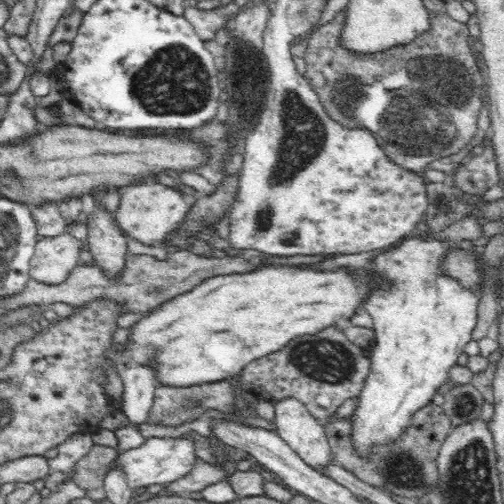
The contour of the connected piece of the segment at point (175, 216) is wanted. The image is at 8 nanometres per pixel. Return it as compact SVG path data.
M153 181L147 184L136 183L122 190L122 202L115 220L120 222L120 230L124 228L132 236L136 236L136 240L144 244L154 244L164 240L164 236L170 234L172 230L179 229L190 209L191 200L175 187Z

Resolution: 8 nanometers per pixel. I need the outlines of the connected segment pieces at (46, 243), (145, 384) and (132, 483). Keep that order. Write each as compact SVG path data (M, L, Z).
M68 232L53 237L41 236L30 262L31 279L49 285L66 281L80 266L81 253L85 249L88 245Z
M136 366L126 371L120 370L118 374L125 387L123 412L132 424L146 422L159 384L154 382L154 371L145 369L145 366Z
M153 437L145 439L140 448L131 448L119 453L119 455L108 463L108 470L116 470L124 475L129 487L135 491L138 488L148 488L149 486L166 487L178 478L186 476L195 465L197 454L195 453L194 441L188 437L179 438L159 438Z

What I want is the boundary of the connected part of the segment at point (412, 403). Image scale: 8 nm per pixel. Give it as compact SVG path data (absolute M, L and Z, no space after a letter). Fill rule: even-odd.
M408 240L404 246L400 246L400 248L392 250L392 252L388 252L388 254L380 256L380 258L372 264L374 270L386 272L386 274L396 282L396 288L394 288L392 292L372 296L370 302L368 302L368 298L366 298L366 304L364 304L368 314L373 318L375 340L372 342L372 346L370 347L371 354L368 356L371 361L371 373L368 374L367 380L363 383L363 389L358 393L356 406L353 411L354 426L352 430L352 441L354 441L356 451L358 451L360 455L366 455L367 457L367 452L374 445L379 445L380 443L384 443L384 445L388 443L389 445L390 443L393 443L409 425L409 422L411 421L409 418L413 412L420 410L421 407L428 406L428 404L432 404L435 394L438 394L438 390L440 390L442 386L446 386L446 383L449 381L452 368L457 366L458 356L462 354L468 341L473 339L472 330L475 329L477 323L476 310L479 310L481 291L478 288L476 293L470 293L465 288L462 288L461 284L458 284L455 280L448 279L448 277L442 277L442 273L440 273L440 262L442 262L442 258L444 258L446 248L448 248L448 244L444 244L444 242L418 242L418 240Z

